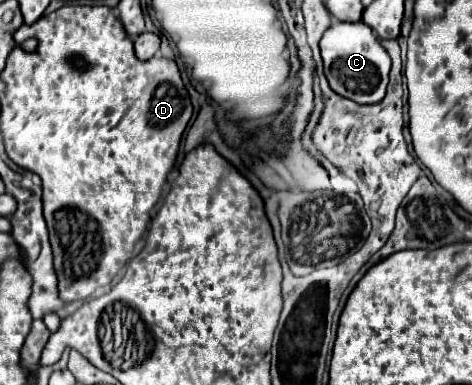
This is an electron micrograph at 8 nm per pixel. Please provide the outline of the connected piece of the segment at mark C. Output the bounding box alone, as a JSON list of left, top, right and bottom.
[321,21,391,103]

